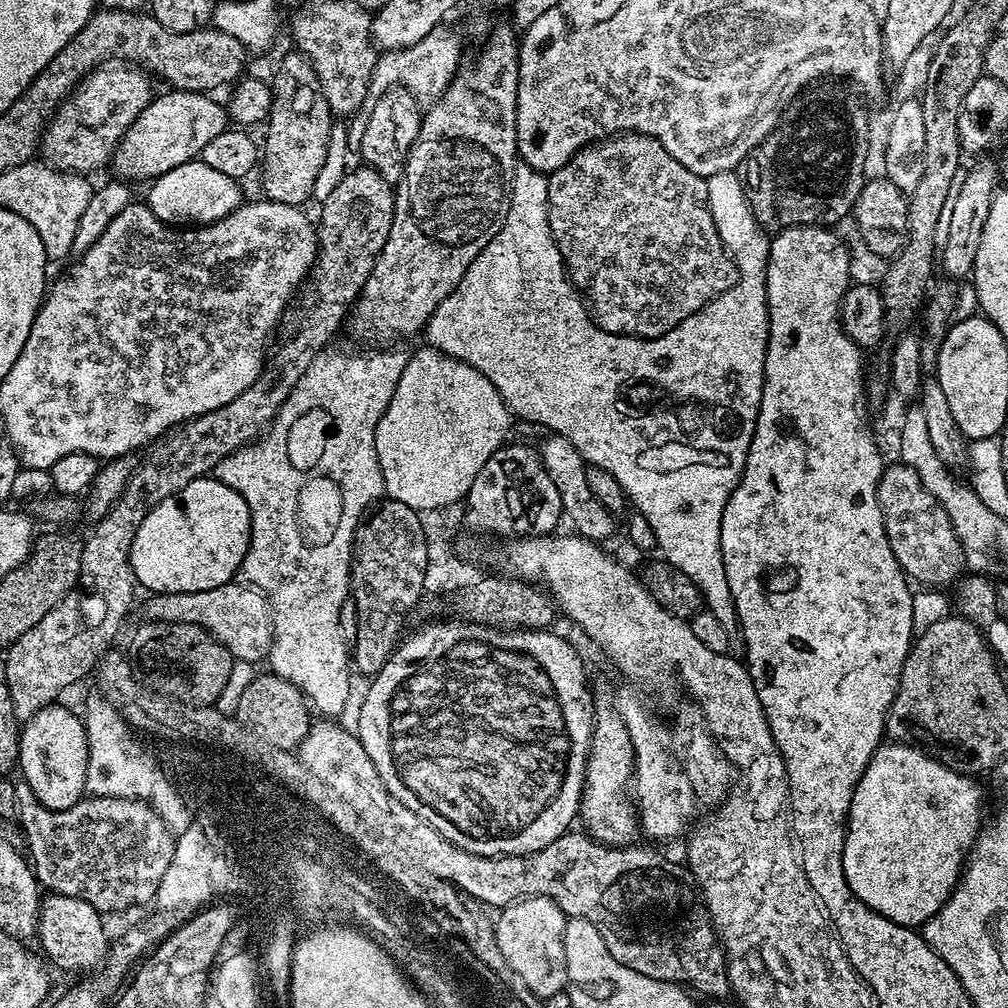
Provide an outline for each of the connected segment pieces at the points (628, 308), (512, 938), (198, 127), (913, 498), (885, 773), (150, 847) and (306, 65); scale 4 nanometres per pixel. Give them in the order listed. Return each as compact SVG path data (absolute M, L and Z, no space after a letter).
M625 132L588 145L578 154L574 154L570 162L566 162L547 177L546 191L550 230L564 259L564 267L568 269L568 279L584 297L592 313L592 319L602 330L619 336L640 336L643 340L661 336L736 285L736 263L732 261L732 257L720 241L720 235L714 226L714 218L710 214L707 179L686 170L686 166L682 166L682 162L678 162L678 158L674 158L664 149L661 141L655 140L652 136L643 136L641 132Z
M541 896L517 900L495 917L494 925L498 947L505 955L512 976L522 978L526 988L542 1001L548 1000L550 994L558 994L567 989L568 963L564 945L566 917L553 900Z
M164 90L161 96L159 93L146 106L146 110L142 110L142 114L138 114L138 118L134 120L126 130L124 137L120 139L120 145L116 147L116 152L110 161L110 168L116 171L113 173L125 182L133 182L132 180L151 182L157 176L174 170L174 166L182 166L186 162L197 159L200 151L206 146L206 142L218 138L218 134L222 134L230 124L225 105L212 99L216 98L202 92Z
M903 462L889 463L878 482L878 506L882 510L886 538L898 566L909 581L925 589L947 589L965 575L966 561L948 511L922 486L922 478Z
M884 742L877 748L850 802L842 854L846 882L870 910L890 918L890 922L914 929L942 910L960 883L966 857L985 819L984 792L972 780L975 779L971 775L947 768L925 749L911 743Z
M27 779L15 781L15 819L20 819L20 828L28 839L27 855L30 857L36 883L49 893L60 892L64 896L82 898L90 902L102 914L124 912L139 904L151 905L171 856L175 854L173 833L160 818L151 804L130 797L91 796L80 800L61 812L43 808L30 790Z
M298 50L291 51L281 58L276 77L270 80L272 109L266 121L268 137L264 144L262 140L259 172L267 199L300 206L305 203L304 199L312 196L318 172L326 160L334 113L322 94L314 66Z

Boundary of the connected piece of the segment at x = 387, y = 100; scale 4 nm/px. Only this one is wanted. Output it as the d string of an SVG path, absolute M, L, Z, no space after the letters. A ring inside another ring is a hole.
M405 88L389 89L375 101L372 113L367 113L365 130L362 135L358 155L363 163L374 169L382 178L389 182L396 182L404 175L404 164L408 160L408 152L416 143L420 133L422 108L417 99ZM420 107L420 108L419 108Z

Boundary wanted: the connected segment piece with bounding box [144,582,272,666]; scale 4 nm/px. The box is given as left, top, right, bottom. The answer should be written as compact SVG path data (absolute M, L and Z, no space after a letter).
M233 582L214 586L214 590L198 590L197 592L161 592L147 597L144 604L144 612L149 616L149 621L161 620L161 625L196 624L204 628L215 640L222 642L226 650L230 650L233 661L241 660L259 665L260 660L267 661L272 651L272 608L264 593L253 588L251 584Z

